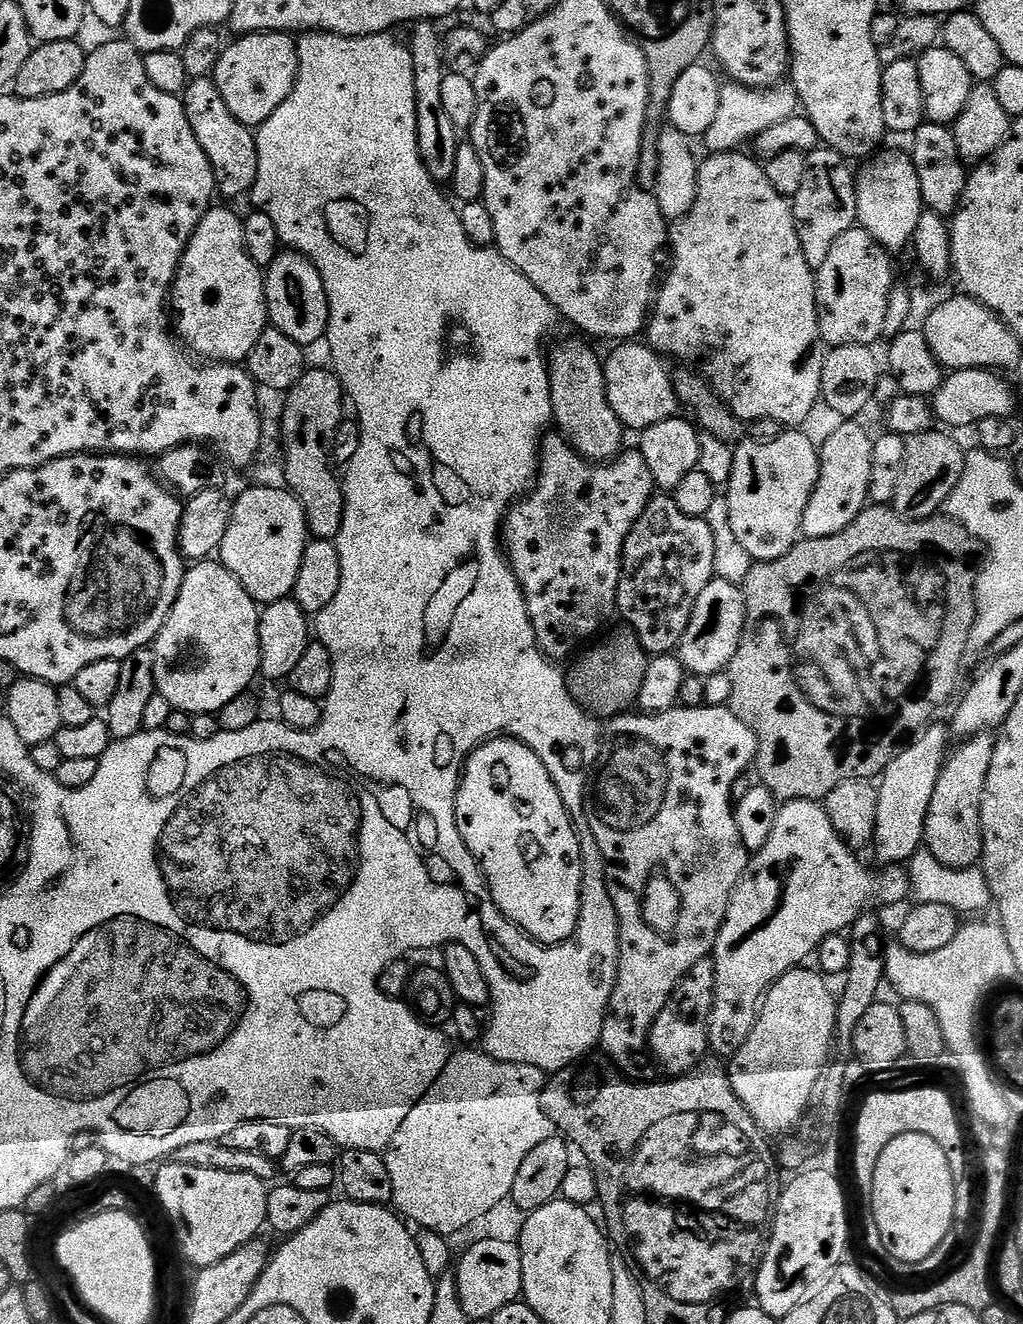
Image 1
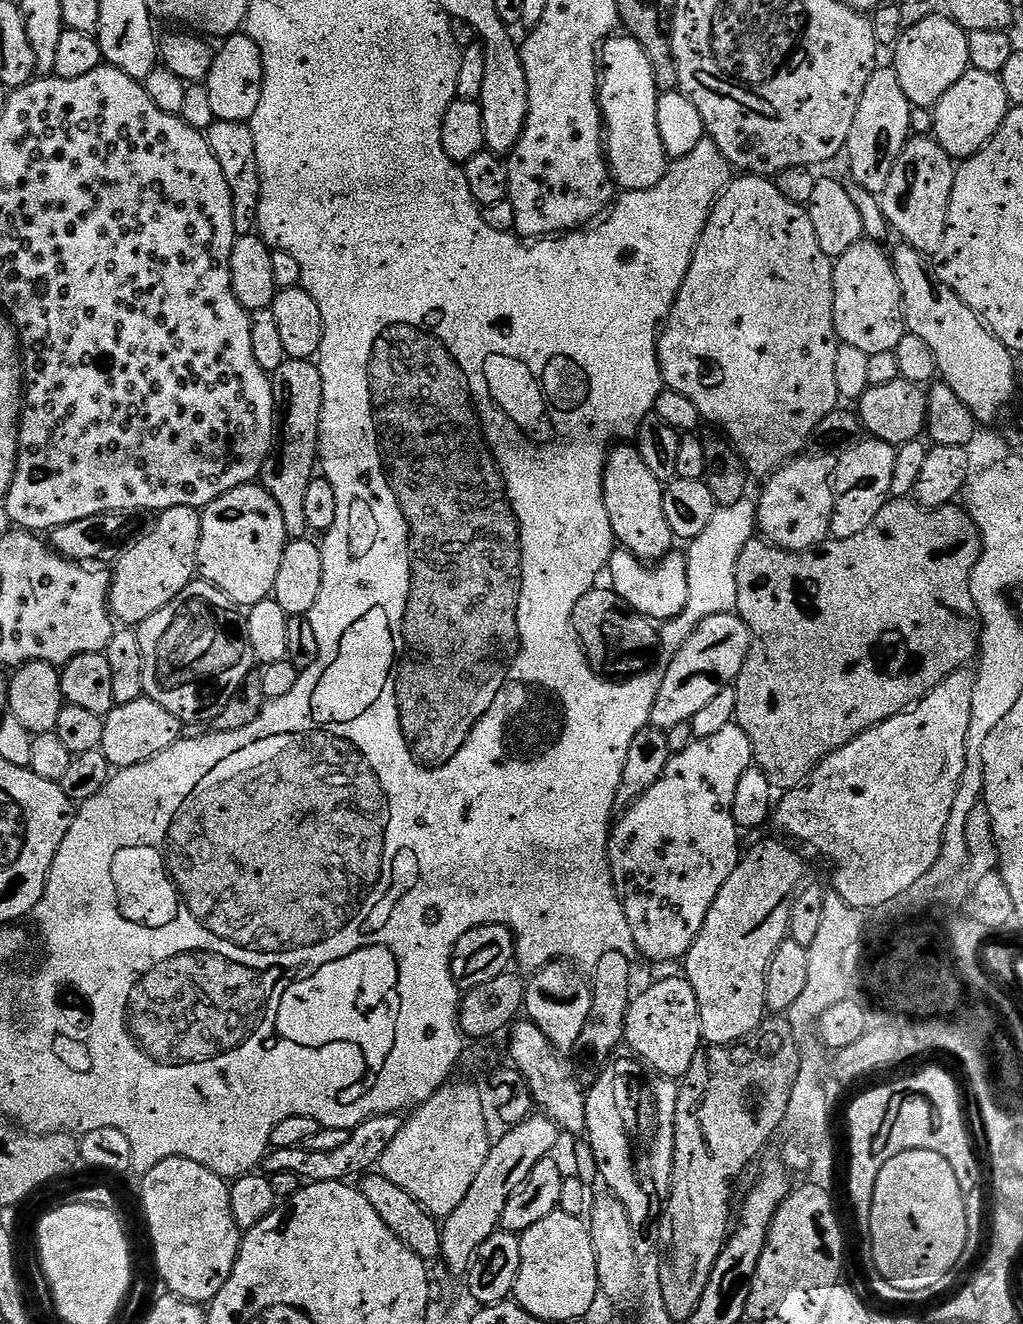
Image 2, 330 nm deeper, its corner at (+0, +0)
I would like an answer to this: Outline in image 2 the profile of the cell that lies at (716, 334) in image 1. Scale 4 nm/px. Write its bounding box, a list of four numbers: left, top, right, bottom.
[656,174,841,478]

